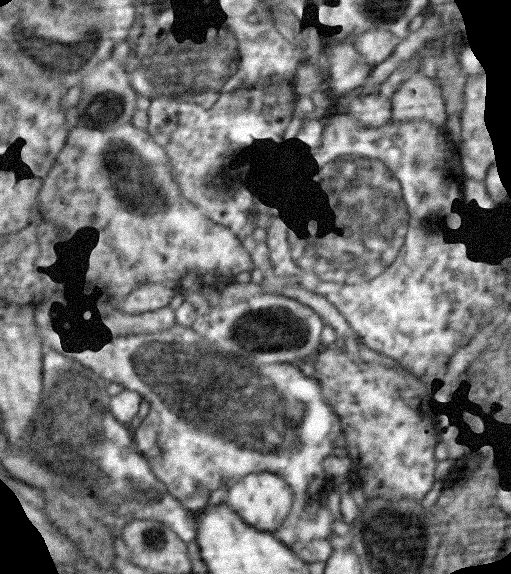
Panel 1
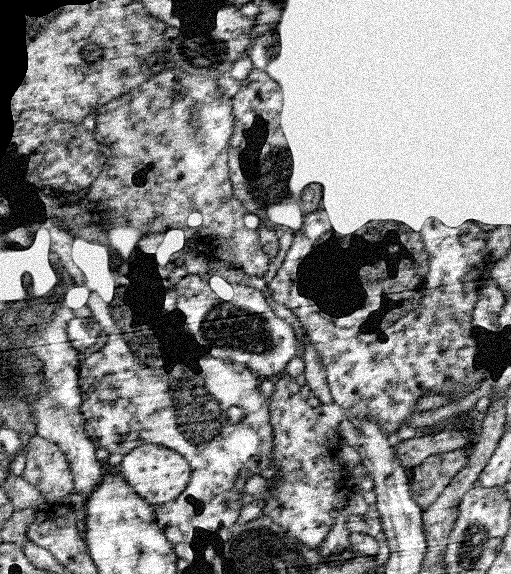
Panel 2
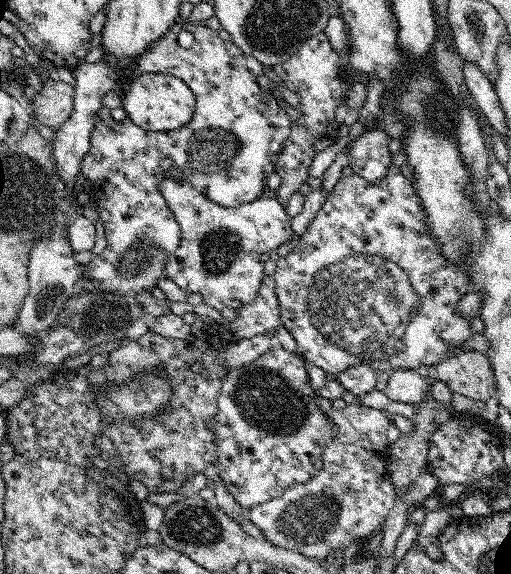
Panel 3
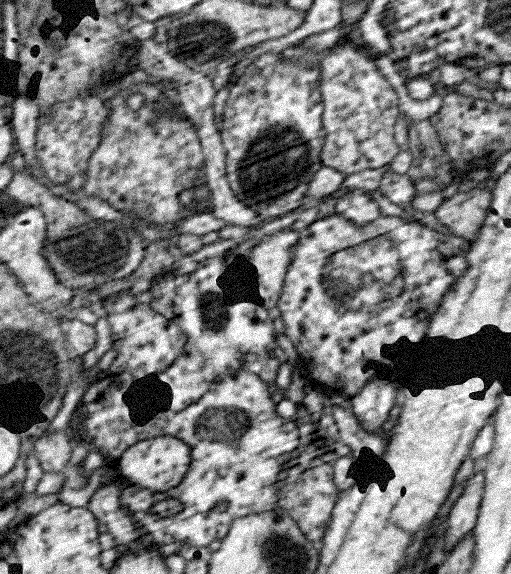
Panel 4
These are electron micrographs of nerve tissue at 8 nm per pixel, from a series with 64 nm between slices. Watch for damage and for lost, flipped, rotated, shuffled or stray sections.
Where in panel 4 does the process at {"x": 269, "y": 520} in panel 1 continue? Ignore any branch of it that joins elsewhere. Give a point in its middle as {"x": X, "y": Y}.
{"x": 158, "y": 465}

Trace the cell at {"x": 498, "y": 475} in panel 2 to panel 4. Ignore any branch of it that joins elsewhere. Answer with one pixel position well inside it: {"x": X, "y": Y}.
{"x": 463, "y": 516}

